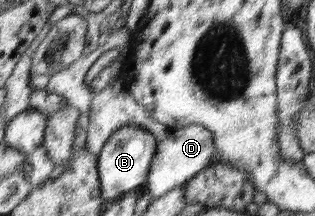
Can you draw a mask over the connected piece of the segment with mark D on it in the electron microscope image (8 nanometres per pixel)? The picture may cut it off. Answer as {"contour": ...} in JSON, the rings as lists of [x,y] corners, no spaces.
{"contour":[[[190,125],[171,131],[169,136],[158,143],[157,154],[150,166],[150,175],[144,187],[151,199],[160,199],[167,192],[189,182],[197,173],[205,170],[211,160],[217,158],[214,137],[205,126]]]}

